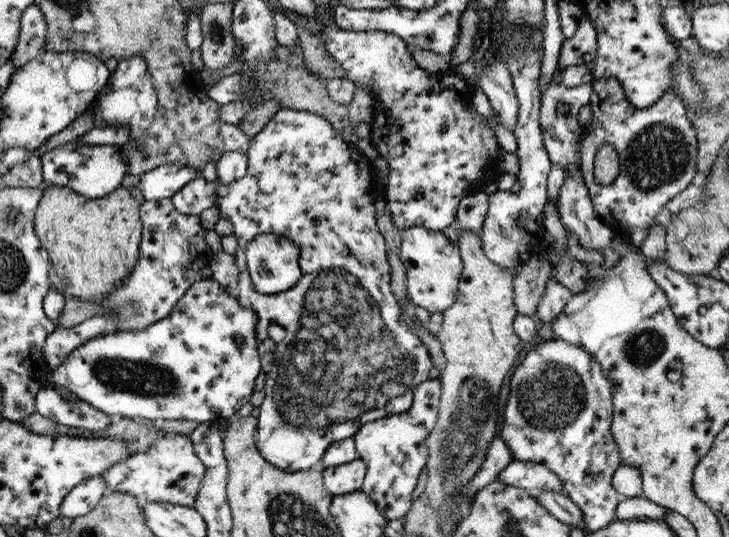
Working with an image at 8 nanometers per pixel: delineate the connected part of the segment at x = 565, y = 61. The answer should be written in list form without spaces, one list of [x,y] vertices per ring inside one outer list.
[[[584,16],[574,36],[562,42],[558,66],[566,68],[594,61],[597,57],[597,41],[598,34],[591,18]]]

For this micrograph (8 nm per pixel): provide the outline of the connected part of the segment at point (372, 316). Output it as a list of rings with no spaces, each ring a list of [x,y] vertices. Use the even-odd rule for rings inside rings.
[[[278,110],[268,124],[255,136],[251,138],[250,146],[248,146],[248,170],[242,178],[234,180],[232,184],[220,184],[218,180],[212,182],[206,181],[204,177],[198,176],[194,180],[190,180],[182,190],[179,190],[171,197],[172,205],[180,214],[195,214],[198,216],[204,212],[206,208],[214,206],[218,202],[219,215],[228,218],[233,224],[233,235],[237,238],[239,248],[235,253],[236,266],[240,274],[238,275],[237,298],[238,304],[241,307],[250,308],[256,314],[256,342],[258,342],[258,357],[261,363],[261,370],[266,375],[266,385],[264,386],[264,402],[260,406],[260,414],[257,417],[257,432],[256,446],[262,457],[270,464],[282,469],[283,471],[296,472],[305,471],[310,468],[320,466],[322,456],[326,449],[334,442],[350,439],[363,425],[367,423],[387,418],[393,414],[406,412],[413,404],[414,390],[429,380],[428,375],[430,370],[435,367],[431,358],[428,347],[418,338],[418,334],[414,334],[414,330],[408,326],[407,322],[401,316],[402,310],[398,306],[398,298],[396,298],[391,289],[391,266],[389,263],[388,244],[384,240],[378,224],[376,224],[374,201],[376,194],[376,180],[373,175],[373,166],[370,160],[360,160],[357,156],[355,146],[346,142],[341,132],[336,130],[325,118],[314,113],[306,111],[288,111]],[[262,233],[276,233],[288,237],[290,241],[294,241],[298,245],[300,253],[300,270],[301,277],[294,287],[280,292],[278,294],[260,294],[254,290],[254,282],[249,276],[247,268],[247,259],[245,258],[246,247],[250,241],[254,240],[256,235]],[[270,326],[280,326],[284,328],[286,335],[281,342],[275,342],[268,335]]]

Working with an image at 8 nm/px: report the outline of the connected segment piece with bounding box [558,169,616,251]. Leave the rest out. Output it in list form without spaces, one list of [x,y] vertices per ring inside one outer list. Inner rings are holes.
[[[574,169],[566,175],[558,197],[558,211],[561,222],[578,235],[584,247],[600,251],[605,246],[611,246],[612,237],[616,235],[599,219],[587,194],[581,169]]]

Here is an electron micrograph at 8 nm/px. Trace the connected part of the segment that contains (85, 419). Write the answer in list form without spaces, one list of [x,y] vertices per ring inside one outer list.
[[[48,386],[37,393],[35,408],[38,414],[85,433],[103,434],[111,424],[110,415],[76,398],[63,400],[54,388]]]

